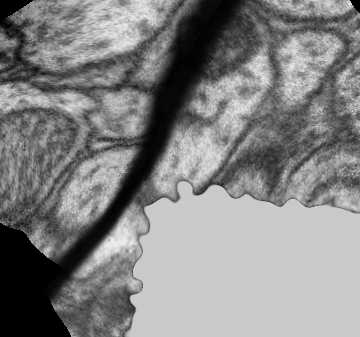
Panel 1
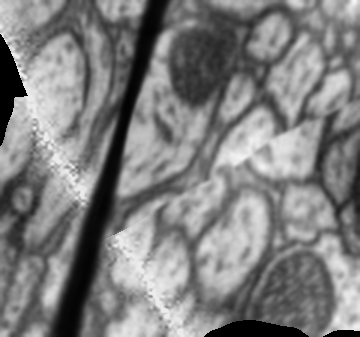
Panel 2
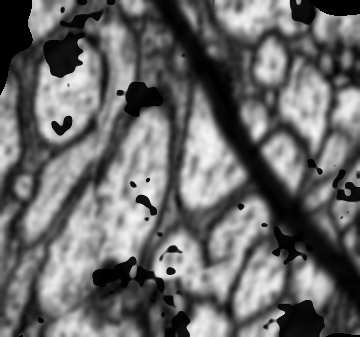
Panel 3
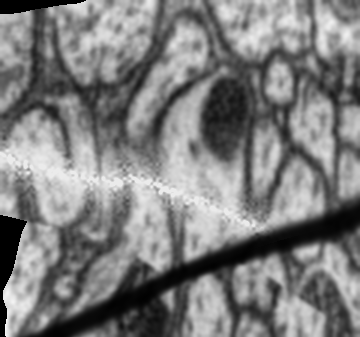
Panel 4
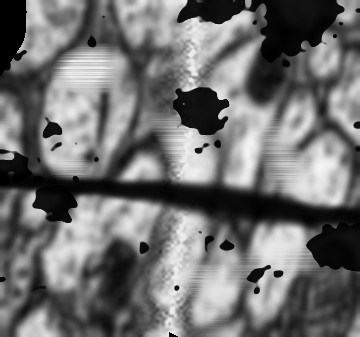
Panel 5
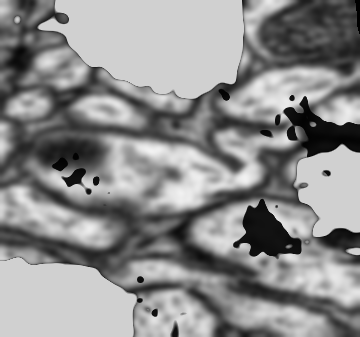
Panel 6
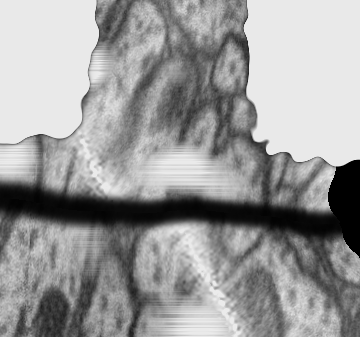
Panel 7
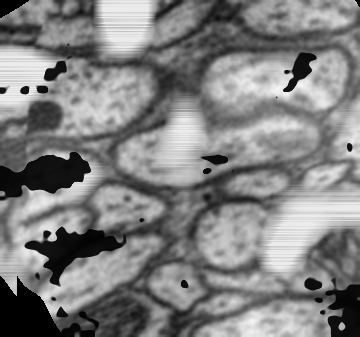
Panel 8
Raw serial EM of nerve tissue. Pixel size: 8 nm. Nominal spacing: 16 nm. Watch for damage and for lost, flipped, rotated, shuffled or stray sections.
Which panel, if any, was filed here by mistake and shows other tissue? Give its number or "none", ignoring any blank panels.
none

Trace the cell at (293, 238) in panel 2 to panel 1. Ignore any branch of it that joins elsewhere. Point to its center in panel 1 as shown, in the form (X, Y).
(132, 114)

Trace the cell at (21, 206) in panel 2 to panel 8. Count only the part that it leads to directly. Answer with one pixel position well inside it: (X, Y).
(71, 6)

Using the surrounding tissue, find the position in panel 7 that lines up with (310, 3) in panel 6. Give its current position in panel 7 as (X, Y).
(276, 328)

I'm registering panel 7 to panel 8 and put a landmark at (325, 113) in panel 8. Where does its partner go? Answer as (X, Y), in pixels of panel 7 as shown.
(166, 46)

